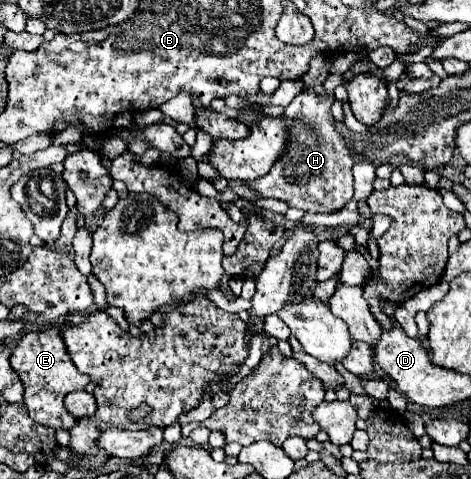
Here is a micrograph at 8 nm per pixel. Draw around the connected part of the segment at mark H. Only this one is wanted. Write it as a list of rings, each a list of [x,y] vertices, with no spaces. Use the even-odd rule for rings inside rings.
[[[317,86],[297,94],[285,108],[287,118],[297,118],[311,124],[311,134],[299,130],[297,136],[291,136],[291,150],[285,154],[285,158],[279,158],[267,176],[249,182],[259,196],[283,200],[291,208],[301,208],[305,212],[313,212],[313,198],[325,212],[337,212],[353,198],[351,168],[355,158],[351,158],[353,154],[347,146],[347,140],[335,128],[335,120],[331,116],[333,100],[333,92],[325,92],[323,86]]]

